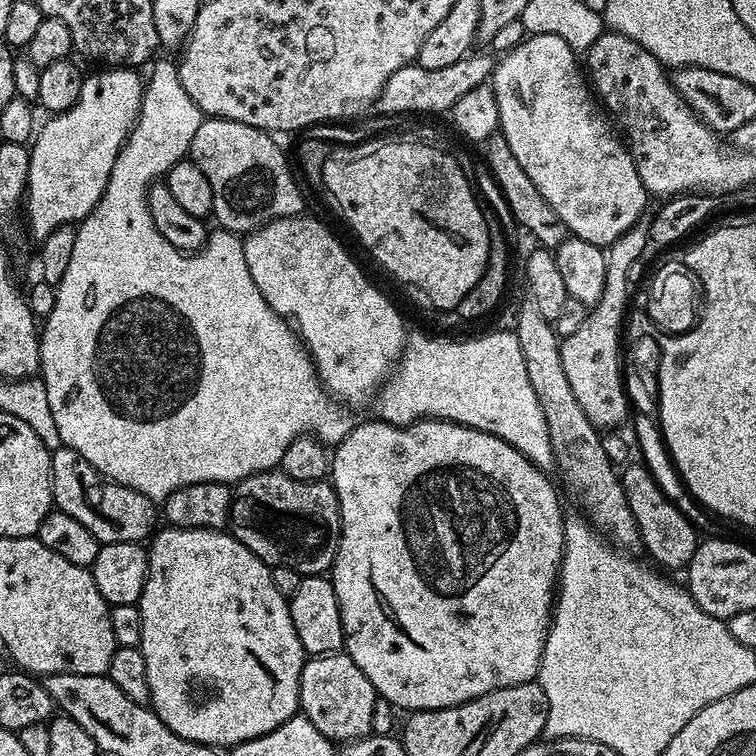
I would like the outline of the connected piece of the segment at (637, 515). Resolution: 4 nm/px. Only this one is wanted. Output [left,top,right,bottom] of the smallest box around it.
[620,462,700,570]

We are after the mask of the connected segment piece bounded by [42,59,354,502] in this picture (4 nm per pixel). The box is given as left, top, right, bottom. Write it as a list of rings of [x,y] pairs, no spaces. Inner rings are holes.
[[[159,60],[151,65],[152,73],[146,76],[144,101],[140,104],[139,117],[114,162],[114,170],[110,170],[106,190],[94,210],[85,220],[80,221],[76,228],[70,266],[66,266],[66,274],[62,274],[60,283],[55,285],[54,310],[50,310],[45,323],[48,325],[45,328],[43,325],[42,328],[42,348],[46,353],[42,379],[48,391],[50,414],[54,414],[61,445],[73,448],[108,480],[138,490],[138,494],[154,502],[164,501],[170,494],[174,494],[174,490],[182,490],[182,486],[198,482],[218,482],[232,486],[251,476],[253,472],[271,472],[279,465],[286,446],[290,446],[290,442],[294,442],[299,436],[311,434],[321,444],[335,446],[345,440],[354,427],[354,420],[344,413],[347,411],[322,387],[320,377],[316,375],[316,365],[304,351],[303,344],[292,331],[288,321],[282,319],[270,307],[266,298],[262,298],[258,286],[254,286],[254,278],[250,278],[250,270],[246,266],[244,242],[237,233],[209,231],[204,247],[191,254],[179,252],[177,248],[170,246],[170,242],[166,242],[166,238],[162,238],[162,234],[158,234],[154,218],[150,218],[148,189],[157,183],[169,168],[191,153],[194,134],[198,134],[198,126],[202,126],[206,119],[198,105],[190,98],[190,94],[182,90],[179,67],[173,61],[171,64],[168,60]]]

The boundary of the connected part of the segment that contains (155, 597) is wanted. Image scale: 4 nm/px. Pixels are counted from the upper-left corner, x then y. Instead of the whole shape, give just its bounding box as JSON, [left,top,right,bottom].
[138,528,306,750]

